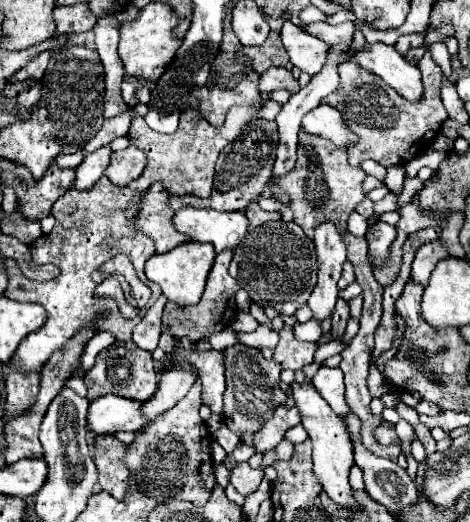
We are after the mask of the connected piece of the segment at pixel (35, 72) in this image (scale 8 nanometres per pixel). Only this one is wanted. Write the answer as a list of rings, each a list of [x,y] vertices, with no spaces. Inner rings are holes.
[[[44,51],[44,53],[40,53],[36,59],[30,59],[30,63],[18,71],[16,81],[28,79],[28,77],[40,79],[40,77],[44,75],[44,71],[46,71],[46,65],[48,65],[48,61],[50,61],[50,55],[52,55],[52,51]]]

